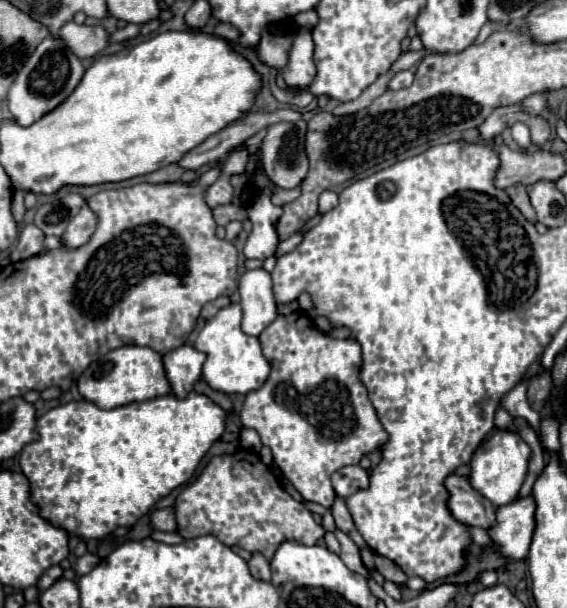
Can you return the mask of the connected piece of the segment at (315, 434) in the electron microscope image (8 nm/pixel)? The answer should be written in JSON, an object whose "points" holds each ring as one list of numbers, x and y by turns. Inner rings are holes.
{"points":[[297,310,287,316,277,316,259,336,263,354,271,364,267,382,245,396,243,410,239,414,245,428,257,430,261,442,271,448,273,462,279,466,283,476,299,490,307,502,317,502,331,508,335,492,331,488,331,474,343,466,359,464,361,456,377,450,387,442,387,434,377,420,375,408,367,398,367,390,359,380,361,370,361,346,357,340,333,340,315,328,313,320]]}

